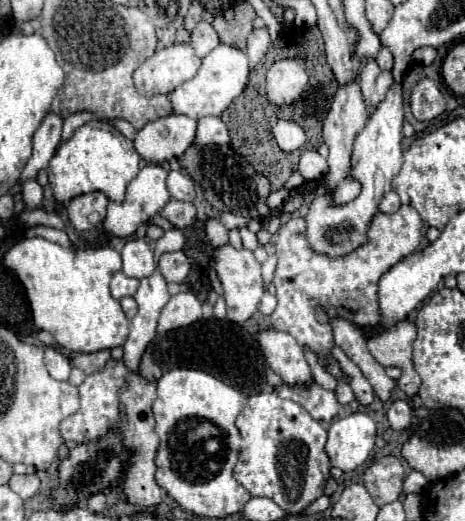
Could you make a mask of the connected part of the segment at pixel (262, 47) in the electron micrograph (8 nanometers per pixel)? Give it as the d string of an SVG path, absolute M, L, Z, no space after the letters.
M258 28L258 30L252 30L250 32L246 54L250 58L252 70L262 62L262 58L266 56L270 44L272 44L272 40L270 40L270 34L268 34L268 28Z

